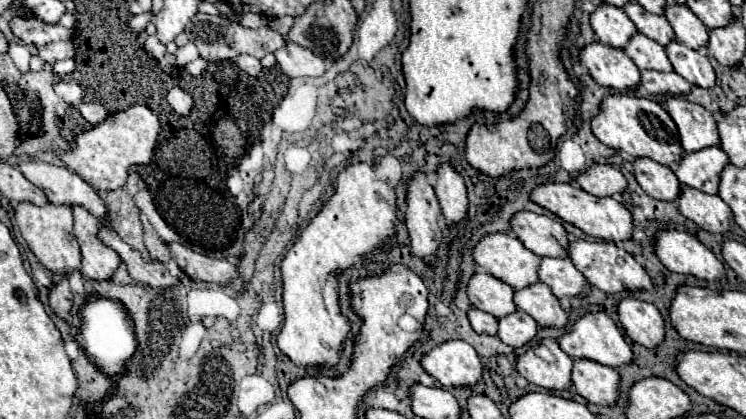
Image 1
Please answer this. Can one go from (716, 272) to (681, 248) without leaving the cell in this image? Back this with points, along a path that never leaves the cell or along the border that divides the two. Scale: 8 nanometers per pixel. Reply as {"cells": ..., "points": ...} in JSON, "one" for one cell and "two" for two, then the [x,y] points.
{"cells":"one","points":[[697,260]]}

